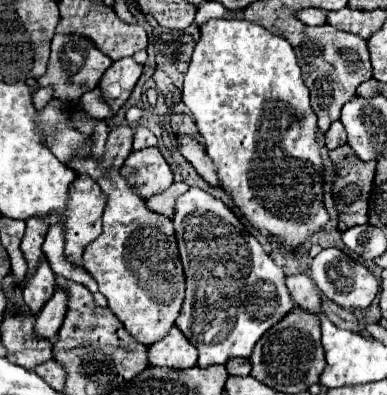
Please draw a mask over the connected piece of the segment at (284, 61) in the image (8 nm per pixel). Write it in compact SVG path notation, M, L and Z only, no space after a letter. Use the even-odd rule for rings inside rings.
M212 18L200 24L200 40L184 76L182 102L194 114L206 154L216 166L220 188L256 230L280 240L282 248L298 248L328 224L316 114L310 106L310 92L302 80L298 58L286 38L248 20Z

